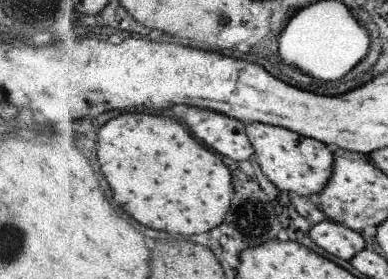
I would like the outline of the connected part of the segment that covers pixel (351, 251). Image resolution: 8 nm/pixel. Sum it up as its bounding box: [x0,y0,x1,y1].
[311,219,368,261]

